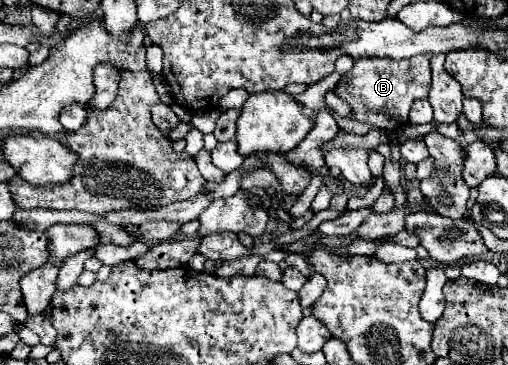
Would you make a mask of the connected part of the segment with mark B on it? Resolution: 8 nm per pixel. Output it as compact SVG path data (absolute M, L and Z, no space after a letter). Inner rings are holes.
M420 54L410 59L360 58L354 60L354 68L346 72L336 84L334 92L346 100L354 110L354 120L370 122L376 128L396 130L408 124L408 112L416 100L428 96L431 86L430 54ZM384 110L390 110L388 114Z

